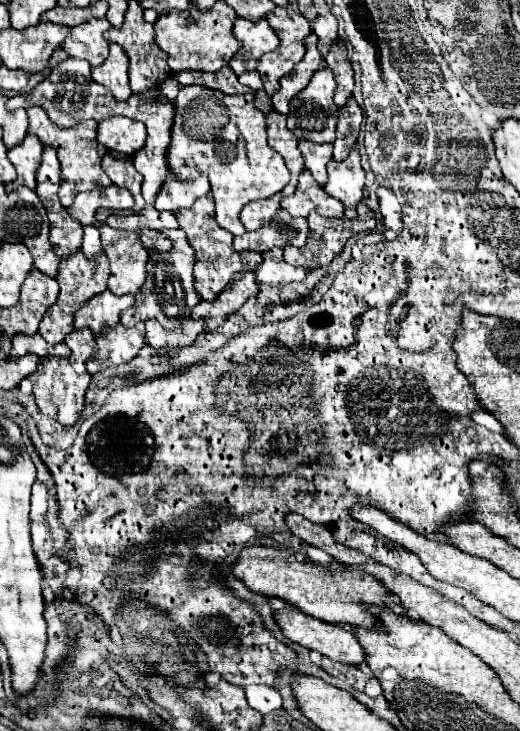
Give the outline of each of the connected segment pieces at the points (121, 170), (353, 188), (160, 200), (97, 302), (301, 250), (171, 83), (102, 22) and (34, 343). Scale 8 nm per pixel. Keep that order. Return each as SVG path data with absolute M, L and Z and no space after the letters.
M108 151L106 157L102 159L102 169L112 183L126 187L134 195L134 207L128 209L128 215L142 211L142 207L144 207L144 199L140 195L142 179L140 179L140 173L132 165L132 157L130 155L118 155L116 151Z
M352 149L344 161L328 163L328 181L324 191L336 199L340 199L346 207L346 217L356 217L356 207L362 201L364 187L364 169L360 165L358 149Z
M172 171L162 181L162 189L156 195L154 207L158 211L176 211L180 207L190 207L198 197L208 193L208 177L200 179L176 179Z
M104 291L100 295L94 295L92 299L88 299L88 303L84 303L84 307L80 307L80 311L76 311L76 319L74 325L76 329L80 327L90 327L94 335L102 333L102 327L114 327L120 319L120 311L132 307L134 297L132 295L112 295L110 291Z
M312 215L308 217L310 223L310 235L306 239L304 247L284 247L284 259L286 263L304 267L304 269L316 269L328 265L336 255L340 255L344 243L348 239L332 239L332 227L338 225L348 225L346 217L340 219L328 219L322 215Z
M171 76L170 79L166 79L166 81L162 83L160 89L164 95L168 95L170 103L174 103L174 99L176 99L176 95L178 95L178 91L180 91L180 85L178 85L178 81Z
M90 19L90 21L84 23L84 25L72 27L70 33L68 33L68 39L64 39L64 43L62 43L62 49L64 49L70 57L86 59L90 65L102 65L104 59L108 57L108 41L104 39L104 31L110 29L110 27L112 27L112 25L108 19Z
M36 333L36 335L14 335L10 359L22 357L26 353L36 353L38 357L68 357L70 355L66 343L58 343L58 345L44 343L44 337L40 333Z

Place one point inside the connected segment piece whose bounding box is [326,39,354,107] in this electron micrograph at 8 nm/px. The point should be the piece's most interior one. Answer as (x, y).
(337, 61)

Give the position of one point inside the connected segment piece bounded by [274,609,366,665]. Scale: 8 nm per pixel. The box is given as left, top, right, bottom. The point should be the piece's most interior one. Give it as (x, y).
(335, 641)

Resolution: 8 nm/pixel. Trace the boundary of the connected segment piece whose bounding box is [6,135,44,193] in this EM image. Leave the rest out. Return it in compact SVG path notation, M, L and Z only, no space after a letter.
M26 135L20 145L12 147L8 151L8 159L12 161L12 165L18 171L18 179L6 185L8 193L20 185L26 185L32 189L36 187L36 169L42 159L42 149L44 147L42 147L40 139L36 139L36 135Z

